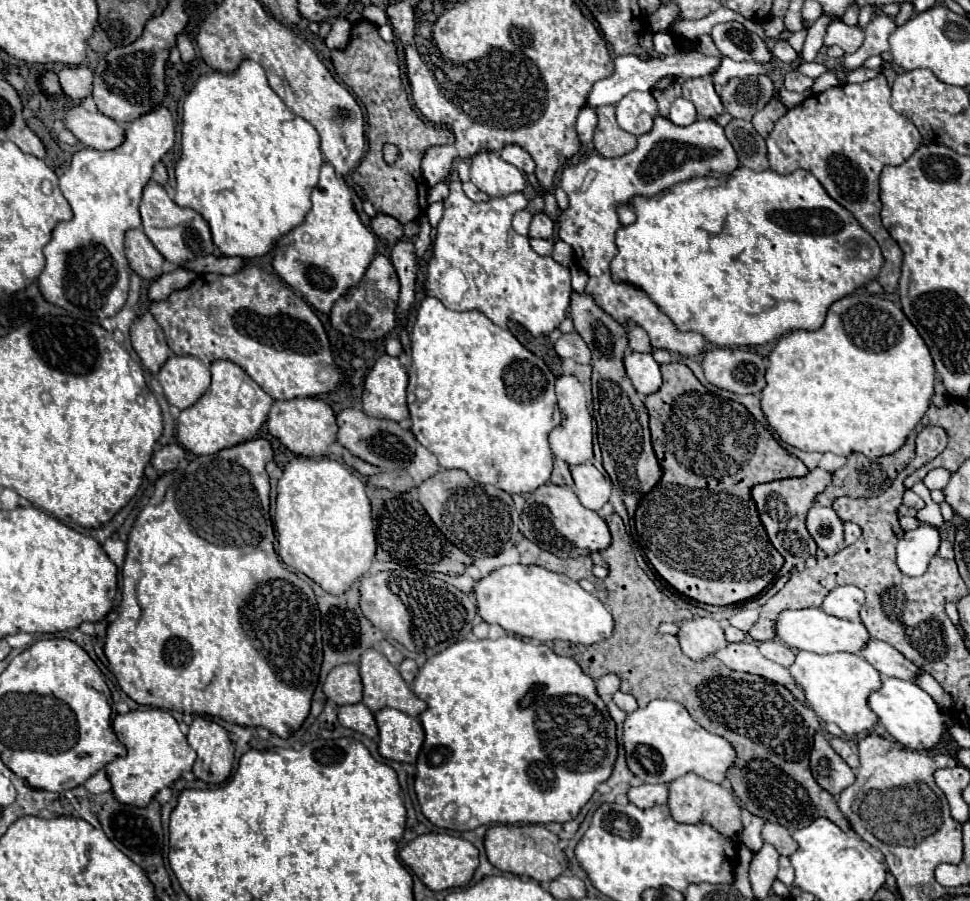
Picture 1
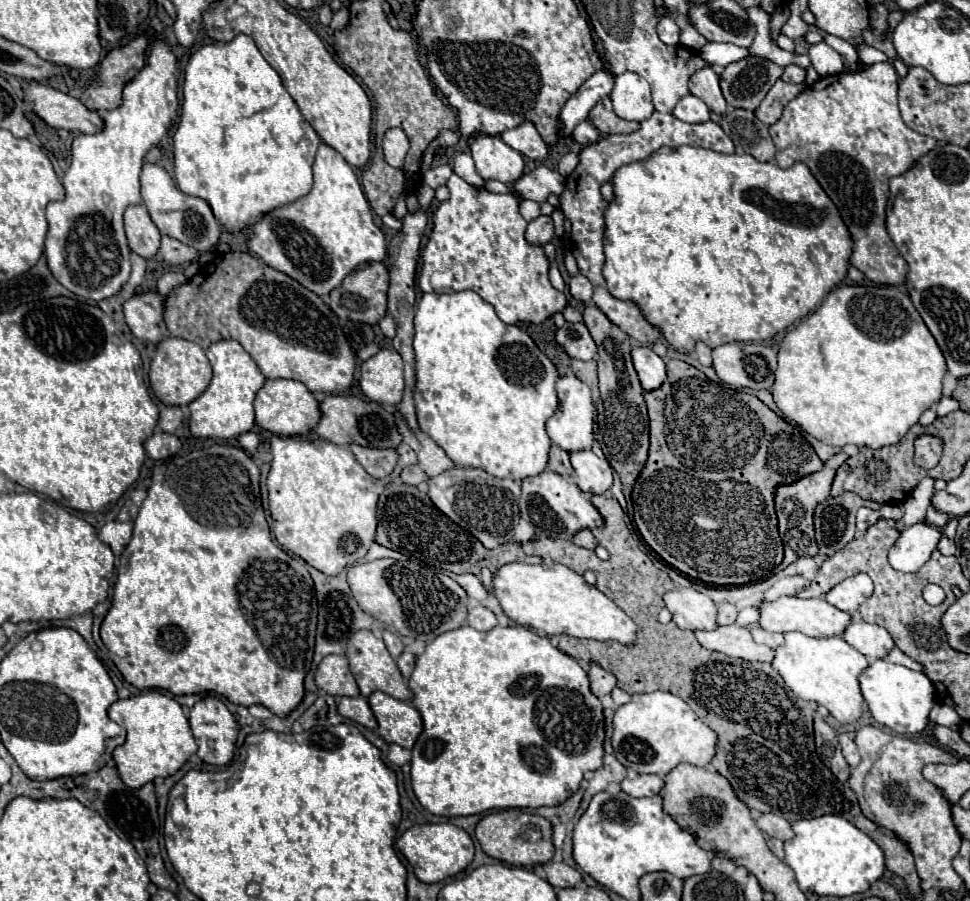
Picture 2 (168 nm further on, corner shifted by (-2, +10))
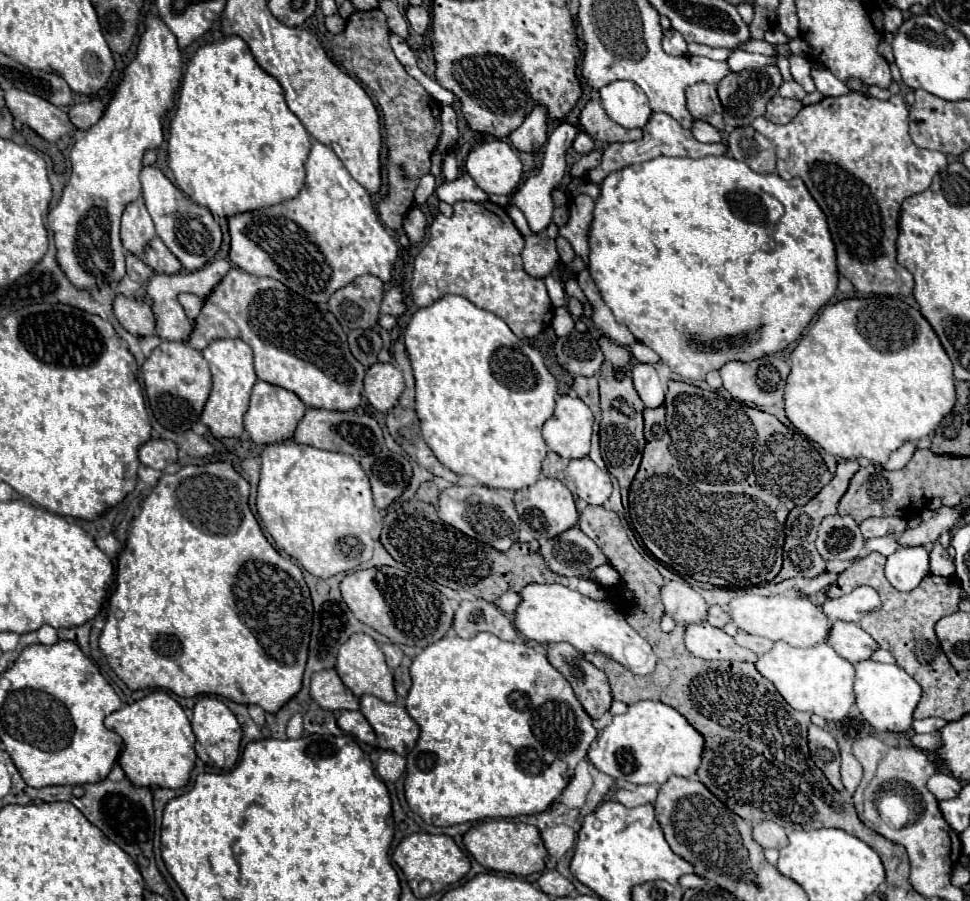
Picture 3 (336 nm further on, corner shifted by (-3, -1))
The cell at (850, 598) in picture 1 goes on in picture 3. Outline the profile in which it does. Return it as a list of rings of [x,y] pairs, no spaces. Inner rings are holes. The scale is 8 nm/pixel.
[[[857,587],[851,593],[827,599],[821,609],[829,617],[829,621],[859,621],[865,613],[877,611],[881,607],[881,599],[873,587]]]

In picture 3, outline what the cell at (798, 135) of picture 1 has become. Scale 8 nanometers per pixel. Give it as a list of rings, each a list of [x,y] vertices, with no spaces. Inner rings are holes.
[[[841,95],[841,97],[833,97],[833,99],[823,99],[821,103],[815,103],[815,105],[807,105],[803,107],[797,117],[787,123],[787,125],[775,125],[771,121],[767,121],[765,117],[757,117],[751,127],[755,131],[759,131],[761,135],[765,135],[773,145],[775,145],[775,151],[777,151],[777,173],[783,177],[783,179],[793,179],[793,177],[801,177],[805,187],[809,189],[811,197],[817,201],[817,205],[821,207],[821,211],[825,213],[827,217],[827,223],[829,223],[829,231],[831,231],[831,237],[833,237],[833,243],[835,243],[835,251],[837,251],[837,269],[843,277],[847,277],[855,291],[859,293],[877,293],[877,295],[893,295],[893,297],[905,297],[913,291],[913,275],[901,267],[897,263],[897,235],[899,235],[899,211],[901,211],[901,203],[903,199],[911,197],[911,195],[917,195],[921,191],[925,191],[933,179],[935,173],[943,171],[947,167],[947,157],[939,151],[929,151],[929,149],[921,149],[917,147],[911,137],[909,137],[909,107],[905,103],[905,99],[901,95],[893,95],[891,99],[887,101],[879,101],[879,99],[865,99],[863,95]]]

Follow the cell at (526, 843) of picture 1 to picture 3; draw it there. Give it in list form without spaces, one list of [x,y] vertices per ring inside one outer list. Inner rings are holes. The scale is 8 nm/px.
[[[493,819],[473,825],[465,835],[463,843],[467,851],[475,857],[475,861],[491,871],[499,873],[513,873],[513,875],[531,875],[535,871],[545,869],[547,849],[539,837],[539,829],[521,821],[505,821]]]

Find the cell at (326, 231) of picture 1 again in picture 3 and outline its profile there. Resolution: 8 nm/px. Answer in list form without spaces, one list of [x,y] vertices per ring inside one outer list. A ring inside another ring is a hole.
[[[315,139],[311,141],[311,151],[305,159],[305,173],[305,185],[297,197],[271,207],[237,213],[227,219],[231,263],[257,277],[273,277],[313,303],[327,303],[337,289],[349,285],[361,275],[375,275],[383,283],[389,283],[399,249],[395,239],[381,225],[371,195],[345,171],[333,149]]]

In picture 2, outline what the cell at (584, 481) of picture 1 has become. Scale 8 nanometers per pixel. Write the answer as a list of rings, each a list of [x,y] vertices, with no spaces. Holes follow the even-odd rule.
[[[590,448],[584,452],[572,452],[570,462],[574,468],[574,480],[578,488],[588,494],[604,494],[612,486],[612,468],[606,458],[598,458]]]

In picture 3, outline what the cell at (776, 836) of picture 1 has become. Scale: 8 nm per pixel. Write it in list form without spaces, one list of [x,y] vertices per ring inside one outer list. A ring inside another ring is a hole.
[[[769,819],[757,823],[753,827],[753,839],[763,847],[763,849],[781,849],[785,847],[787,843],[787,835],[785,835],[785,829]]]

